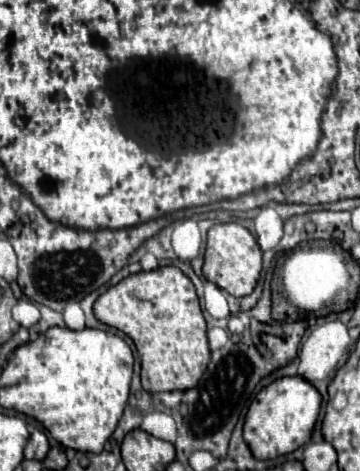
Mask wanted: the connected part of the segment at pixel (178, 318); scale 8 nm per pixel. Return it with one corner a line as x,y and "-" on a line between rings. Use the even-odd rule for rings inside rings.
176,266
138,272
108,288
94,302
94,316
132,338
142,360
142,388
150,394
188,390
198,384
210,362
206,322
194,284

